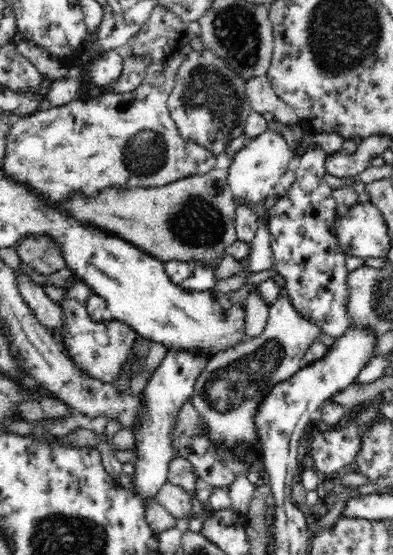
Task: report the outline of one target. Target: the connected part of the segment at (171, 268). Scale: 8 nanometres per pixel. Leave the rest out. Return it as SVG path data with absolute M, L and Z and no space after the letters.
M226 248L223 252L223 256L220 255L215 265L206 265L198 259L192 259L187 261L182 260L169 260L164 262L165 271L170 276L172 281L182 285L188 289L213 289L218 278L218 266L219 262L222 262L226 256L230 255L230 250Z

